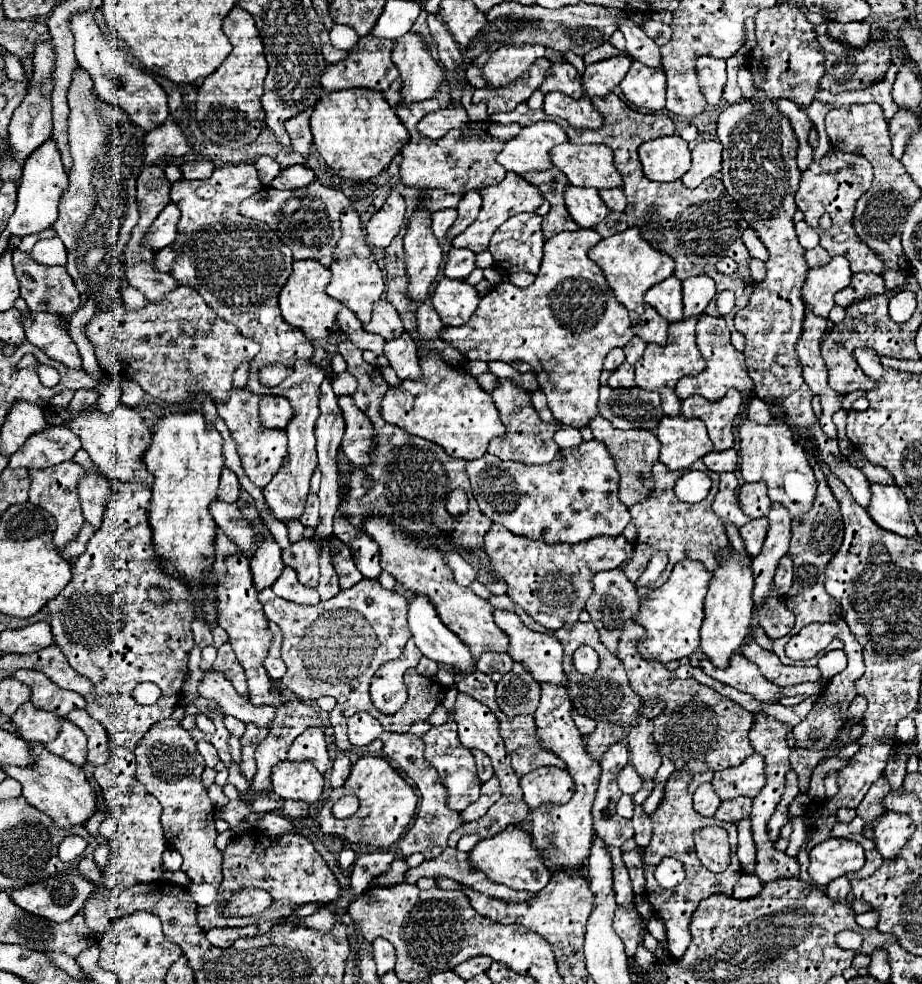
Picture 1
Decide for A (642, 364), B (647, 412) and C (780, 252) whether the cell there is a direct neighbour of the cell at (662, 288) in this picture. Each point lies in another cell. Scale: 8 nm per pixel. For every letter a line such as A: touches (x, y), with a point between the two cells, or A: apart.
A: touches (677, 321)
B: apart
C: apart

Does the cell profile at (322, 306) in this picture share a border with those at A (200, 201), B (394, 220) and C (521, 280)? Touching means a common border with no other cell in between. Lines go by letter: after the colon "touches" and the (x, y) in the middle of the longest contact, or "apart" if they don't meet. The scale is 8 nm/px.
A: touches (282, 314)
B: apart
C: apart

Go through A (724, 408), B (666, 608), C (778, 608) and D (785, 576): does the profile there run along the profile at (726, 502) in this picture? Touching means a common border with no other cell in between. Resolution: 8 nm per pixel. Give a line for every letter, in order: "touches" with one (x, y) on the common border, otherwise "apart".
A: apart
B: apart
C: apart
D: apart

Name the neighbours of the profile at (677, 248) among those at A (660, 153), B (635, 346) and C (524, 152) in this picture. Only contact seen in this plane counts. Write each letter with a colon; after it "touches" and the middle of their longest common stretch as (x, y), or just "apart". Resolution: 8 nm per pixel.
A: touches (641, 163)
B: apart
C: touches (550, 121)

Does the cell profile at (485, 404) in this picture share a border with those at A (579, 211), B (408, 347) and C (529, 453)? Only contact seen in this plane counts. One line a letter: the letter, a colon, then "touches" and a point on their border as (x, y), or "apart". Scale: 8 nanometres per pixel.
A: apart
B: touches (415, 378)
C: touches (500, 421)

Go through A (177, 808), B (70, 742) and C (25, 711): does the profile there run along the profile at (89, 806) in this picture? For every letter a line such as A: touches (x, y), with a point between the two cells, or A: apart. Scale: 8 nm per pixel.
A: apart
B: touches (62, 757)
C: touches (37, 741)

